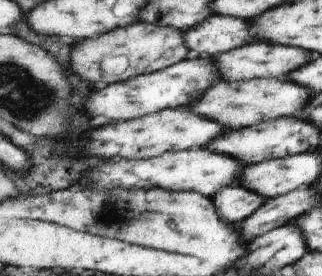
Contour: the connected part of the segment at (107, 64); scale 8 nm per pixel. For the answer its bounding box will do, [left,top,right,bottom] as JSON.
[71,22,187,84]

